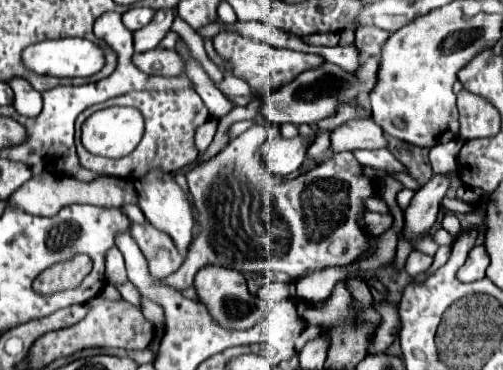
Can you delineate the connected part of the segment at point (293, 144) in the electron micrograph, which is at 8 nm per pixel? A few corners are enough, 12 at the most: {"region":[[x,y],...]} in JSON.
{"region":[[317,135],[269,137],[261,155],[271,173],[295,173]]}

